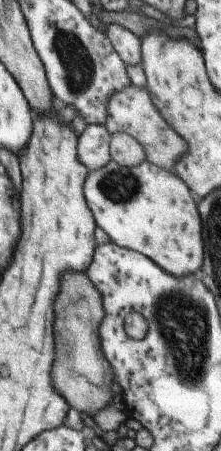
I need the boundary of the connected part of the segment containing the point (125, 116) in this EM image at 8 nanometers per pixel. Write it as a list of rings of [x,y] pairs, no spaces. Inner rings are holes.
[[[129,83],[125,89],[115,92],[108,99],[103,127],[109,135],[119,132],[132,137],[142,147],[145,160],[166,170],[172,171],[174,163],[185,151],[184,141],[168,127],[152,106],[146,87],[137,89]]]

